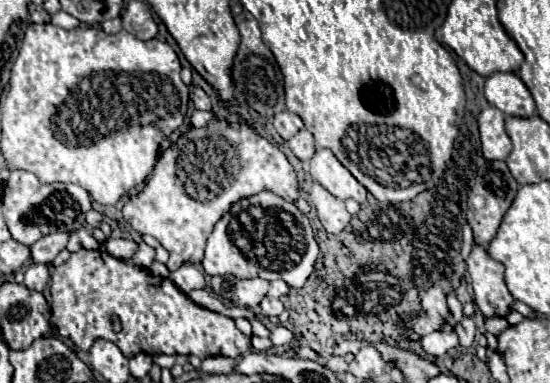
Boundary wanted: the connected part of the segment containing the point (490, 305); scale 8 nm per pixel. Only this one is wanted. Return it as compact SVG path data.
M474 242L466 258L466 268L474 288L474 302L480 312L484 316L506 316L514 298L508 292L502 262L494 262L494 258L486 254L486 244L478 246Z

